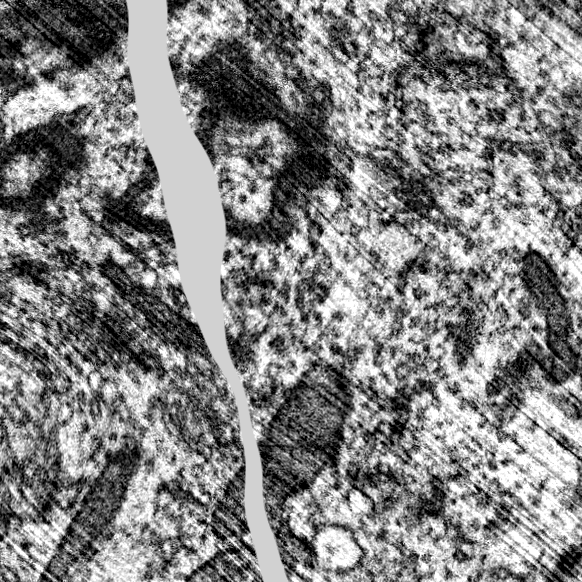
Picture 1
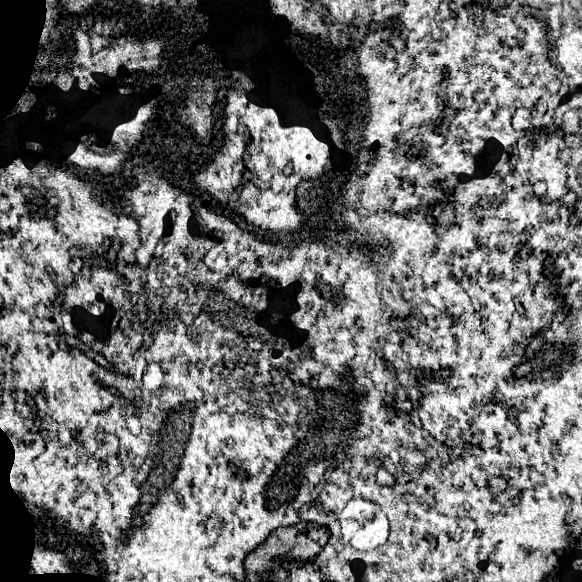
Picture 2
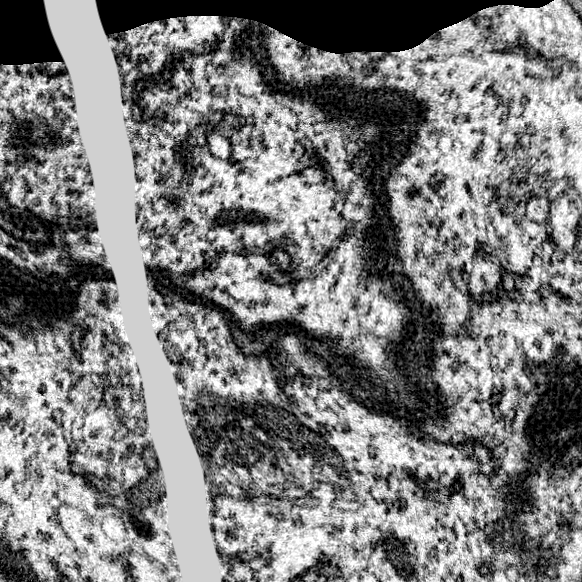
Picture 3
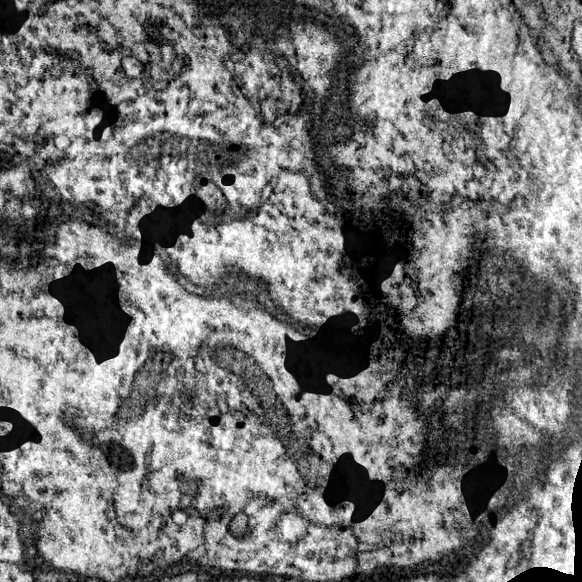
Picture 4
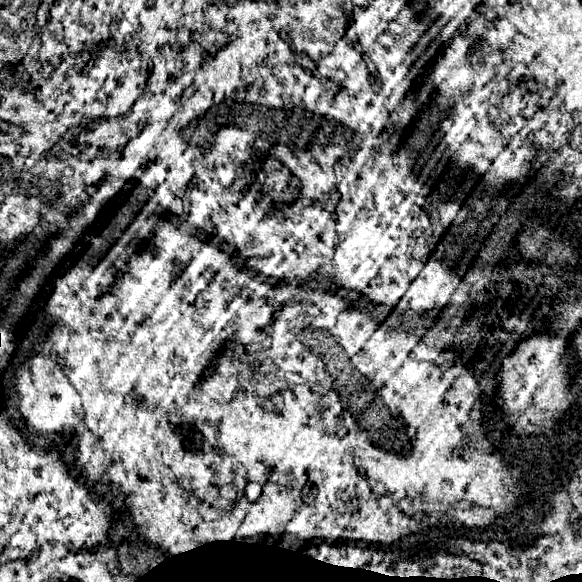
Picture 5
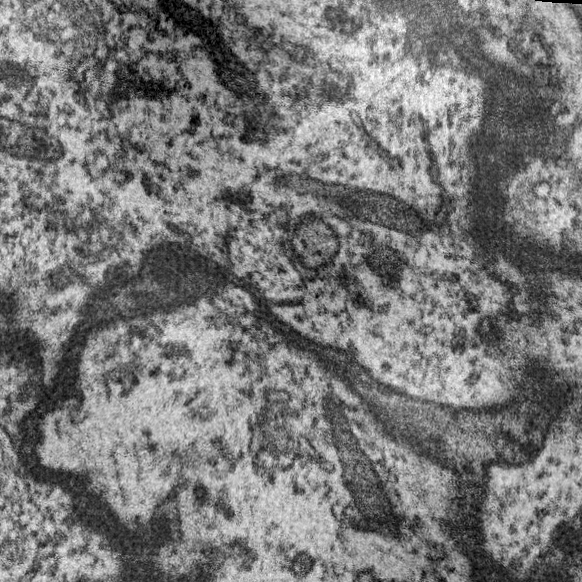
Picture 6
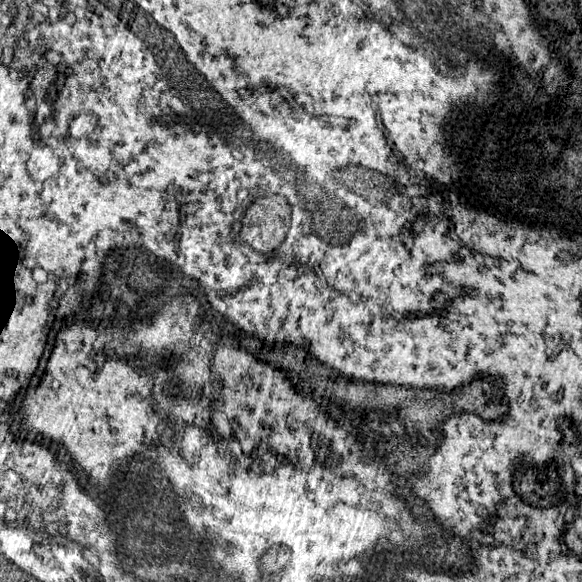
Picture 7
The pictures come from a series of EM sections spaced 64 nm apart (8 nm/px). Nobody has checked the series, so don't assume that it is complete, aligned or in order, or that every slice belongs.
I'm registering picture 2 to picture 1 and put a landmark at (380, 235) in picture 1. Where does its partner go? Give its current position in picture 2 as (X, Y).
(387, 226)

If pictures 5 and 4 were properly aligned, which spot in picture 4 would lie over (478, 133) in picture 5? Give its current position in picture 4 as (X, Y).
(418, 148)

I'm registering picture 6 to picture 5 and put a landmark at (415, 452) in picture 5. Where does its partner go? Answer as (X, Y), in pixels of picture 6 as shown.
(408, 545)

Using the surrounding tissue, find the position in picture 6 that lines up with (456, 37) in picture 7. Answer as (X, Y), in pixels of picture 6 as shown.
(502, 53)

